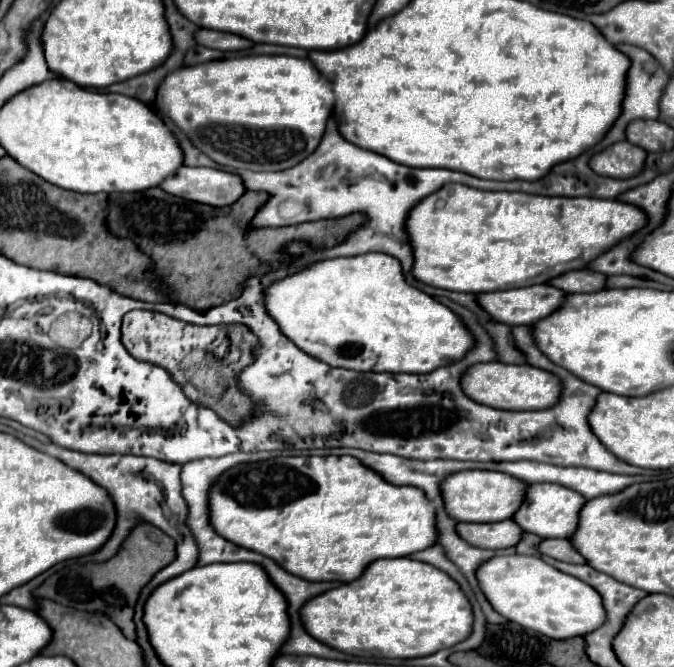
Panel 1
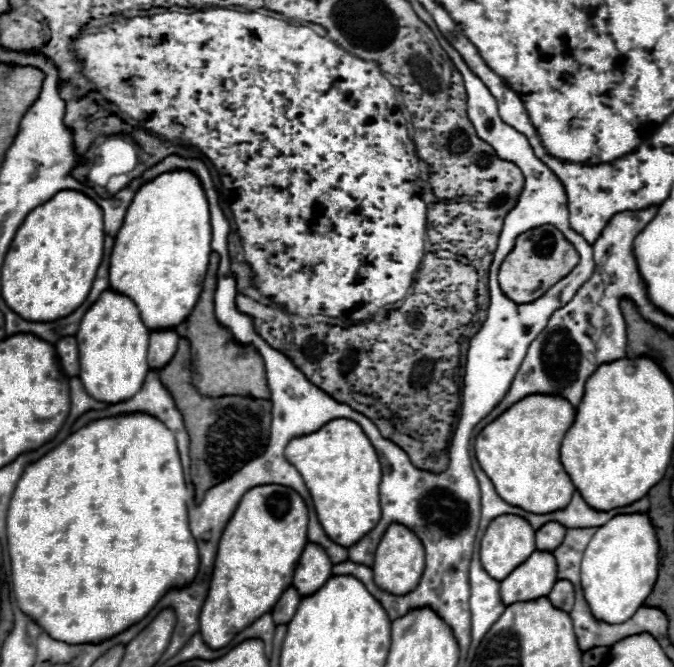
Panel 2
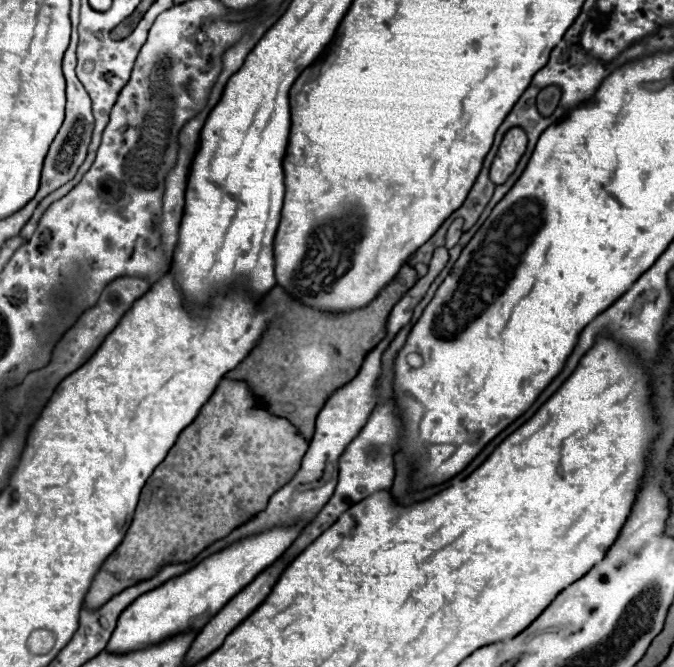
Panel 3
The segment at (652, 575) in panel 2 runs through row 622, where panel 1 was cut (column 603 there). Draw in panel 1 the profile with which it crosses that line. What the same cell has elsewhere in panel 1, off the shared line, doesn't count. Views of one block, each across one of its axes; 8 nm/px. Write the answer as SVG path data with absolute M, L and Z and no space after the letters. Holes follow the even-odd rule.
M494 556L478 566L476 578L486 600L498 614L548 638L584 636L596 630L606 618L602 598L594 588L574 576L558 572L538 556Z

